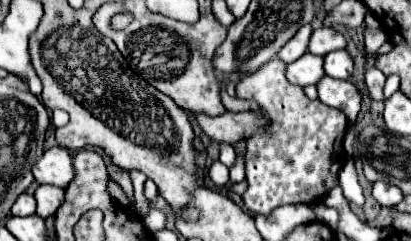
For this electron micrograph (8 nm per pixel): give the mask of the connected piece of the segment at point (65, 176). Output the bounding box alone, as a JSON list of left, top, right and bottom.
[32,145,76,189]

